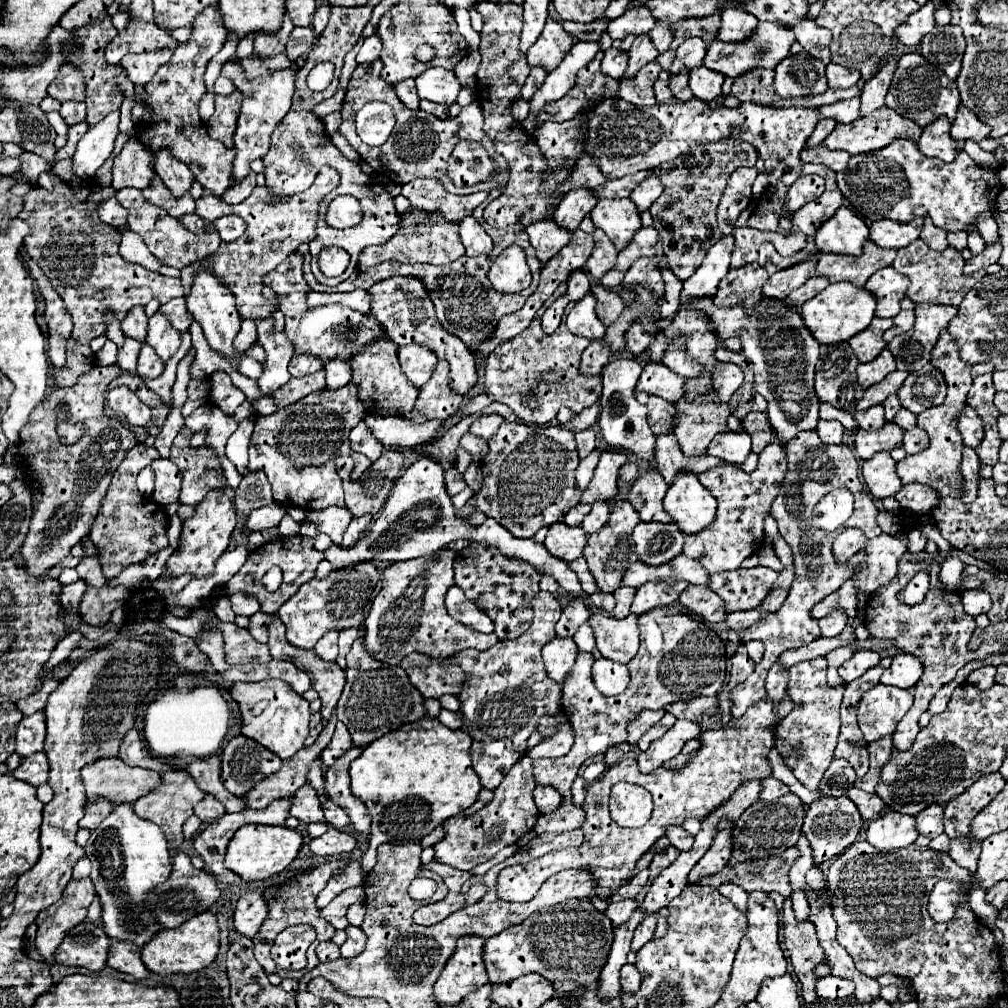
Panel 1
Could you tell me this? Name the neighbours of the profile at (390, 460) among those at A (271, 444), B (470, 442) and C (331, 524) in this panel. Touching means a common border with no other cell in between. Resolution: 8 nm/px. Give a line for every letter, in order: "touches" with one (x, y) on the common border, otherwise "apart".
A: touches (365, 471)
B: apart
C: touches (349, 510)

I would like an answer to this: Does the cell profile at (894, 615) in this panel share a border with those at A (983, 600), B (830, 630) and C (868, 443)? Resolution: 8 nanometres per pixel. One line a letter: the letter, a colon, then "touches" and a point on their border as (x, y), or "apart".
A: touches (962, 607)
B: apart
C: apart

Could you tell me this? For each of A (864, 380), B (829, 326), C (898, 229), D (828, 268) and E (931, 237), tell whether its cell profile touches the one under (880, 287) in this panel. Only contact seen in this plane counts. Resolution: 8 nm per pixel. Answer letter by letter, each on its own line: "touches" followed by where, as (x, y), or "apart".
A: apart
B: touches (874, 299)
C: apart
D: touches (875, 273)
E: apart

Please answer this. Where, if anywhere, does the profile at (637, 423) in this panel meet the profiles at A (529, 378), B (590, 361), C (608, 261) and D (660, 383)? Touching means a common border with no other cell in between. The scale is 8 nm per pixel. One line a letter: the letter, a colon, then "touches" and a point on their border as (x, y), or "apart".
A: touches (601, 389)
B: touches (605, 366)
C: apart
D: touches (638, 379)

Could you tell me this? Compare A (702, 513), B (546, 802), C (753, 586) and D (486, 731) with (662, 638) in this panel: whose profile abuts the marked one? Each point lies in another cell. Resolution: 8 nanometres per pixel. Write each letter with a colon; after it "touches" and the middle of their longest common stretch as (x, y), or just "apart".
A: apart
B: touches (558, 795)
C: apart
D: touches (560, 698)

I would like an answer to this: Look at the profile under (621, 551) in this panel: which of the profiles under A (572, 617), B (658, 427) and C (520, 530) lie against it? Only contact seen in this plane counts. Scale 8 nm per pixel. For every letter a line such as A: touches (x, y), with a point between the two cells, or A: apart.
A: apart
B: apart
C: apart

